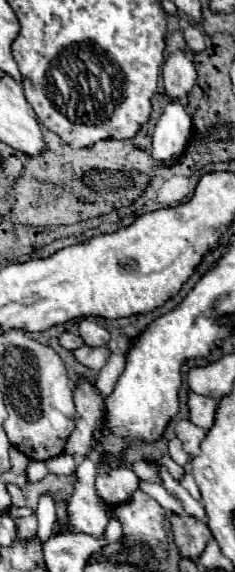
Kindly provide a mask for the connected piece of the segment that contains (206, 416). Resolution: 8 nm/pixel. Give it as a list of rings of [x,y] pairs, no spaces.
[[[189,394],[189,420],[205,430],[209,430],[213,426],[215,420],[215,412],[217,412],[219,402],[209,398],[209,396],[201,396],[201,394]]]

